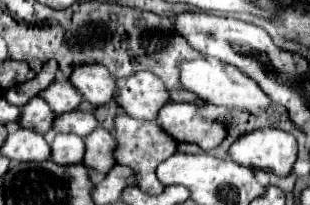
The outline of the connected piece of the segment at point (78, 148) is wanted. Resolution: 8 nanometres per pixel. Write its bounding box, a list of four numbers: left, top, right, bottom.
[51,134,85,166]

